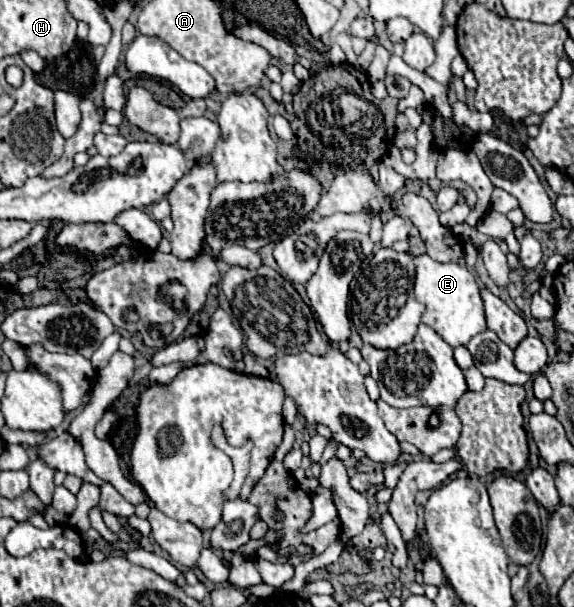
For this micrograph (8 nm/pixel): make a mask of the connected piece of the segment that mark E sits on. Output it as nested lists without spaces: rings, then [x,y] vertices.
[[[418,255],[416,263],[416,281],[414,295],[420,303],[426,305],[422,323],[432,327],[450,347],[468,345],[468,341],[486,329],[484,301],[480,295],[480,283],[476,275],[460,263],[438,263],[428,255]]]

